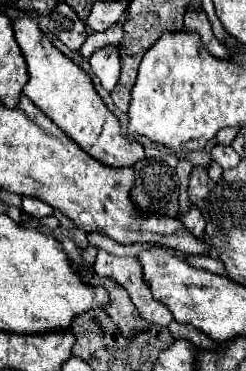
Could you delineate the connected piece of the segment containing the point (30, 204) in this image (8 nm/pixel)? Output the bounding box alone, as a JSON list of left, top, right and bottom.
[22,196,52,218]

